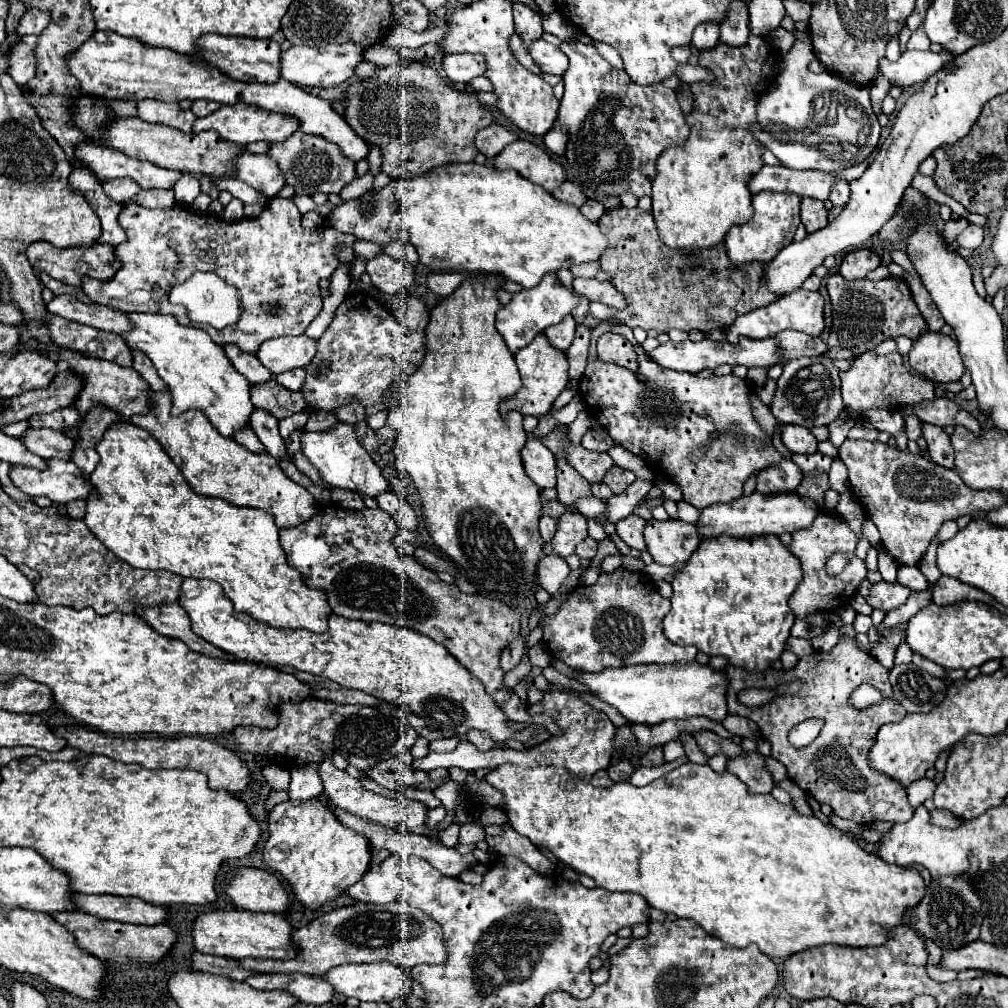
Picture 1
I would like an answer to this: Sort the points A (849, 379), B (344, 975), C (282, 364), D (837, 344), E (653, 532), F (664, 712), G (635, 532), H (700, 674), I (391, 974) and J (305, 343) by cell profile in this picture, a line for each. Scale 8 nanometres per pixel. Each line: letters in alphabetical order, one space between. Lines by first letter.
A
B I
C J
D
E
F H
G

